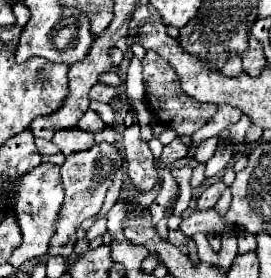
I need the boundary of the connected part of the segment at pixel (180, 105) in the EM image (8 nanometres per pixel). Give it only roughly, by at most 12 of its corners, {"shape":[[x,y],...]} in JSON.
{"shape":[[147,50],[145,104],[153,118],[191,136],[215,114],[183,94],[175,72]]}

